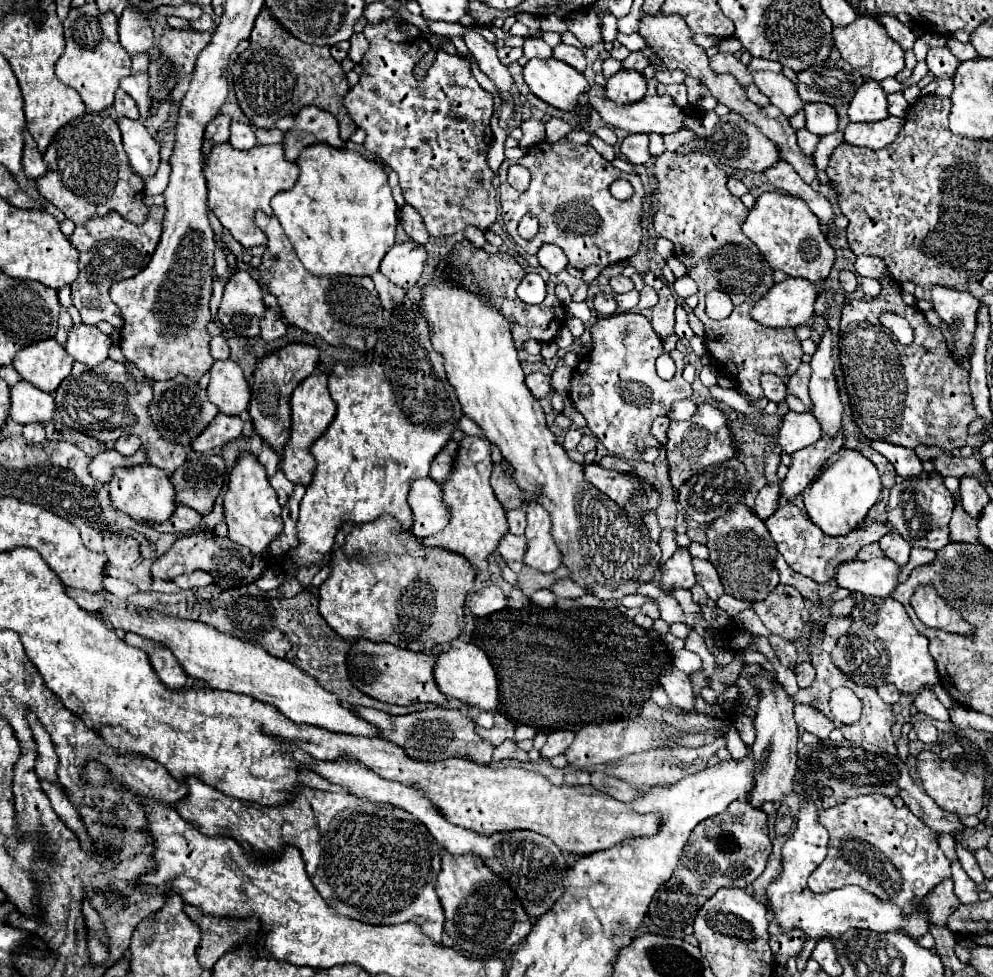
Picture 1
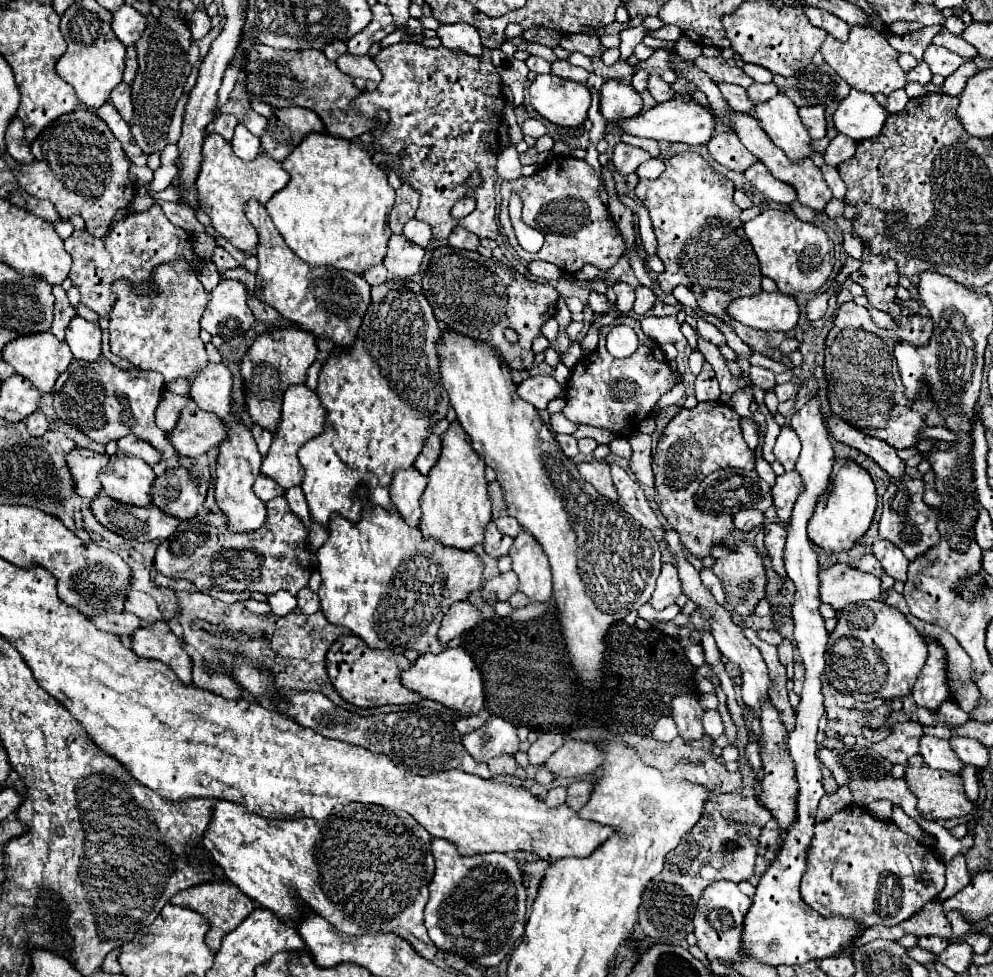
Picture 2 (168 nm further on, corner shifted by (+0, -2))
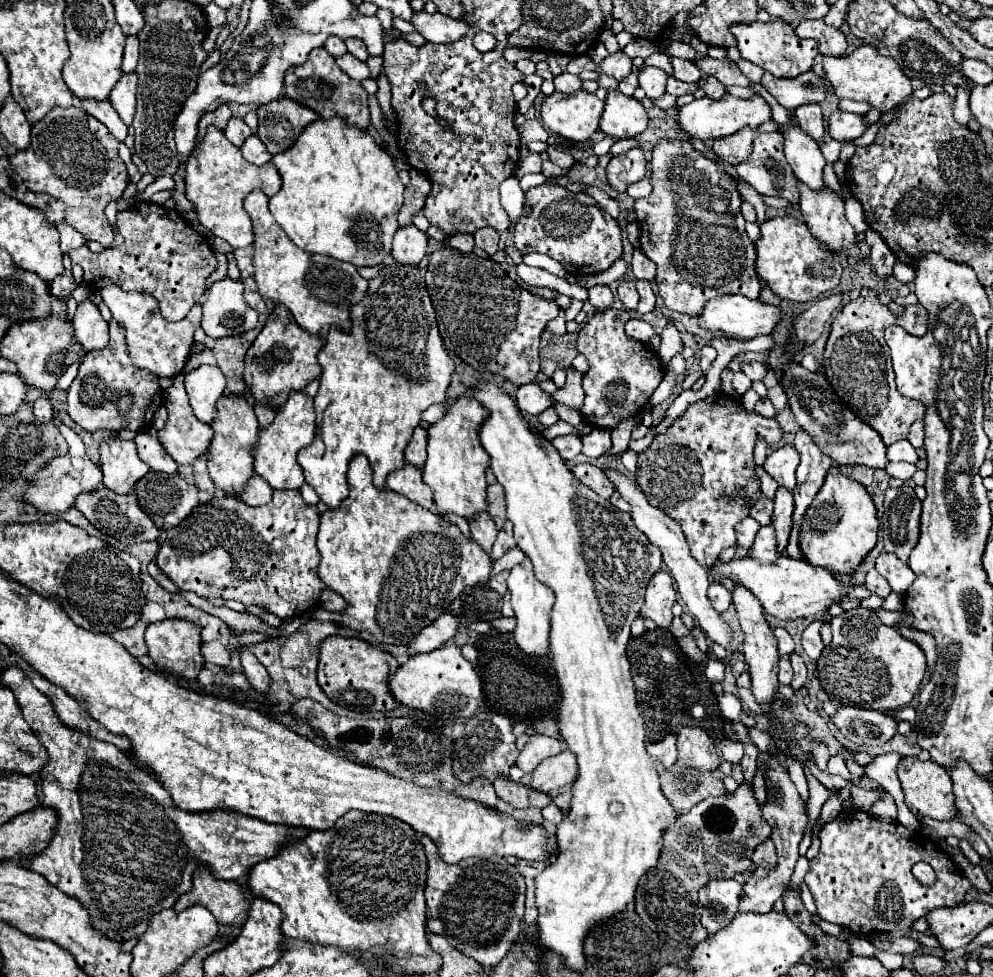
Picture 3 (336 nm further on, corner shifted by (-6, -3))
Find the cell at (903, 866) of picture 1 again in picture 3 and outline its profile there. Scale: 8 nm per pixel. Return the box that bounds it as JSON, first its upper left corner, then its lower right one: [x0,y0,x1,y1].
[805,809,971,935]

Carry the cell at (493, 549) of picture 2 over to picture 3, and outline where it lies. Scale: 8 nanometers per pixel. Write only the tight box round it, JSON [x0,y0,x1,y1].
[469,513,497,553]

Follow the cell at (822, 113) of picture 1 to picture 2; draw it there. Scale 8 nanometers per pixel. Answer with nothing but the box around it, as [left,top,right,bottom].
[799,106,825,140]

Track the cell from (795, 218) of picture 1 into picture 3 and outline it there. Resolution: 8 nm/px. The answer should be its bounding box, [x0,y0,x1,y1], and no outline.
[757,217,843,301]

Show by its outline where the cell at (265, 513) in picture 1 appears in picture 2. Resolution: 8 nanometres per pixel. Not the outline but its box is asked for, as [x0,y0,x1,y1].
[215,416,267,532]

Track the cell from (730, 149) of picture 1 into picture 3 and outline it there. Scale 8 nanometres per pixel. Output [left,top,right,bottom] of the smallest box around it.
[713,121,779,165]

